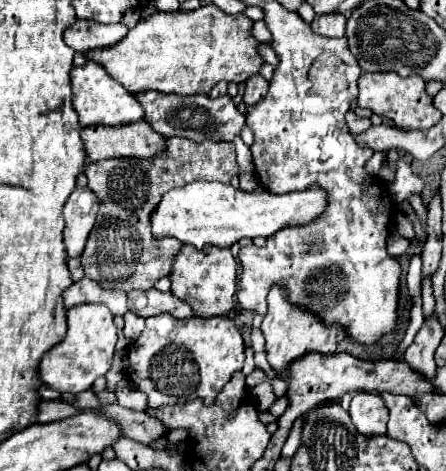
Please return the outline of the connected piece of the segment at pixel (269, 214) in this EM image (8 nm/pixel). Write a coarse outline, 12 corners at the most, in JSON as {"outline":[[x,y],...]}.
{"outline":[[191,182],[151,212],[155,240],[227,248],[301,226],[327,206],[291,194]]}

